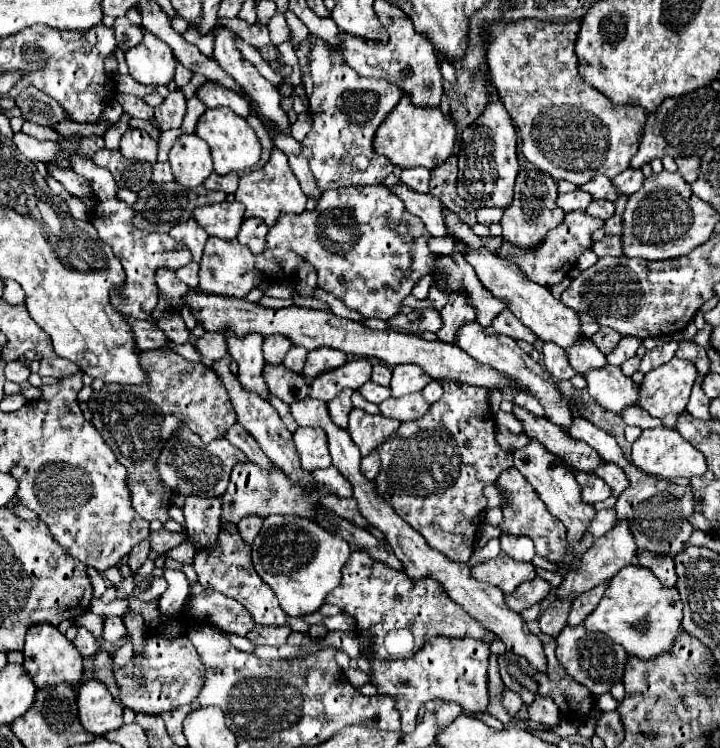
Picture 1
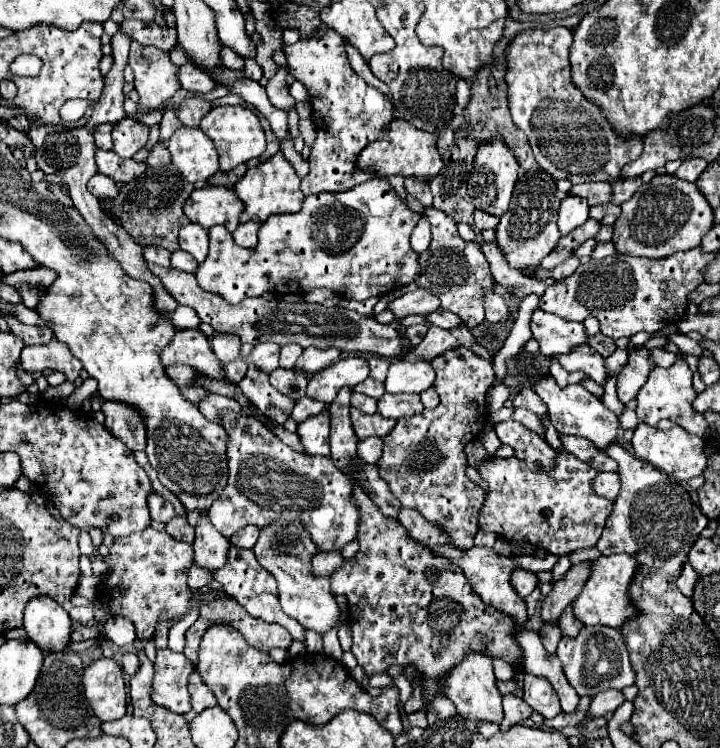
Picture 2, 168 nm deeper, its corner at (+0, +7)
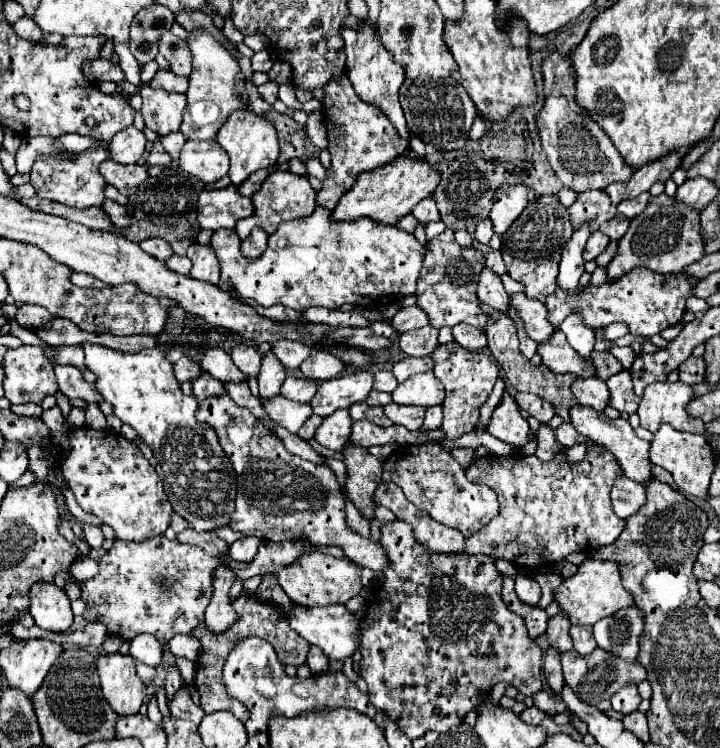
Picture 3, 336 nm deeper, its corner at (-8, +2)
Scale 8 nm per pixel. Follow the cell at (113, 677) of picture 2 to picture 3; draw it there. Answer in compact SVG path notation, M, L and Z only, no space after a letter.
M102 654L98 676L104 700L118 716L136 714L146 698L146 684L136 676L134 658L122 654Z

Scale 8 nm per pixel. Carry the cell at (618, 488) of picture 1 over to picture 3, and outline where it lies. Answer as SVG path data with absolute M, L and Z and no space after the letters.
M564 422L560 428L554 430L554 434L556 434L556 440L560 446L574 446L578 442L588 446L588 442L590 442L588 438L580 438L580 434L570 426L570 422Z

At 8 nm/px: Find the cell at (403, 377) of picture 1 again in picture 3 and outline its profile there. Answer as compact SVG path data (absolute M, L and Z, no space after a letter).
M432 372L414 374L412 378L398 384L392 392L396 404L416 404L416 406L434 406L444 400L444 386Z

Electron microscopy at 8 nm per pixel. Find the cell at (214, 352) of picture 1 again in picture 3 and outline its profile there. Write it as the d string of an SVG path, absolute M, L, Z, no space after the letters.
M238 344L232 348L232 362L236 362L236 366L240 366L240 370L244 370L244 374L248 376L256 376L260 370L260 358L262 354L250 346L250 344Z

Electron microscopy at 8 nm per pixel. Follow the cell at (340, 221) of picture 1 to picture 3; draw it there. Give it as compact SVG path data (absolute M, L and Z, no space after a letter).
M316 206L310 216L280 224L276 232L268 236L266 252L254 260L240 254L240 238L234 230L214 232L210 244L220 262L218 288L226 292L236 292L240 298L254 300L260 306L272 306L280 302L294 310L304 310L306 306L340 308L346 302L362 308L384 308L416 292L416 280L420 276L426 246L420 244L414 234L398 226L372 222L372 218L358 218L356 222L332 222L330 218L332 210Z

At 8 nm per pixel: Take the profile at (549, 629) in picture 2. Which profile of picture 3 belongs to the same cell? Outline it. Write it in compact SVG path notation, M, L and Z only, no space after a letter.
M552 646L548 648L548 652L544 656L544 678L552 692L556 692L556 694L562 692L564 676L562 676L562 666L560 666L560 652L552 650Z

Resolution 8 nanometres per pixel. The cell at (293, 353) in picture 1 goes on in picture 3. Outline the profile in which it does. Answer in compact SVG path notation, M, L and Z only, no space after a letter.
M278 340L272 346L274 354L278 356L278 360L288 368L288 370L298 370L300 364L308 358L310 354L310 346L302 344L302 342L294 342L294 340Z

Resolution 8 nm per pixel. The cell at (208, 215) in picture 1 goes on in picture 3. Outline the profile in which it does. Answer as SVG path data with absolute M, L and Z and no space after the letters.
M232 184L222 190L202 190L198 198L198 224L206 230L236 228L238 220L252 214L252 200L240 196Z

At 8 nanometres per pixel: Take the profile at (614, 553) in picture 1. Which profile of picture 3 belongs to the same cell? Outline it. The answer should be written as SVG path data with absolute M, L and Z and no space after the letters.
M558 612L556 616L552 616L548 620L548 630L546 630L550 646L558 648L560 652L572 650L572 638L570 638L568 630L570 630L570 622L568 622L568 616L564 612Z

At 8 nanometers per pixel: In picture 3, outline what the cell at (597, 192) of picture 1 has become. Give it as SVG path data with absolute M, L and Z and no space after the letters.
M588 190L578 194L576 202L568 208L572 226L580 226L582 222L590 224L590 230L598 230L602 222L610 220L616 214L616 206L612 206L608 194L604 190Z

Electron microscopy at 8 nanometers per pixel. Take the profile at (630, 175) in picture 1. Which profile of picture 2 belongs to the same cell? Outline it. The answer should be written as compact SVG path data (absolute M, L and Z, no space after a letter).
M636 177L632 181L616 181L616 183L612 183L612 199L610 199L610 203L620 205L620 203L628 201L636 193L636 189L640 185L642 185L640 177Z

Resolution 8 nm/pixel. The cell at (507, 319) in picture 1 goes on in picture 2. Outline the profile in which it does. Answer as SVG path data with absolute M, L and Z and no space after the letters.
M484 291L484 309L486 309L486 321L490 321L494 325L506 323L510 317L506 299L494 291Z

